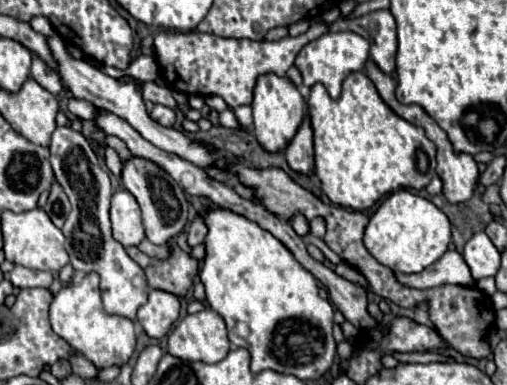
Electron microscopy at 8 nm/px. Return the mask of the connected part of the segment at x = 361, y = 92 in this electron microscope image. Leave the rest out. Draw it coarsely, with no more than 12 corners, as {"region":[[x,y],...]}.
{"region":[[356,71],[310,87],[314,173],[340,207],[424,189],[436,147]]}

